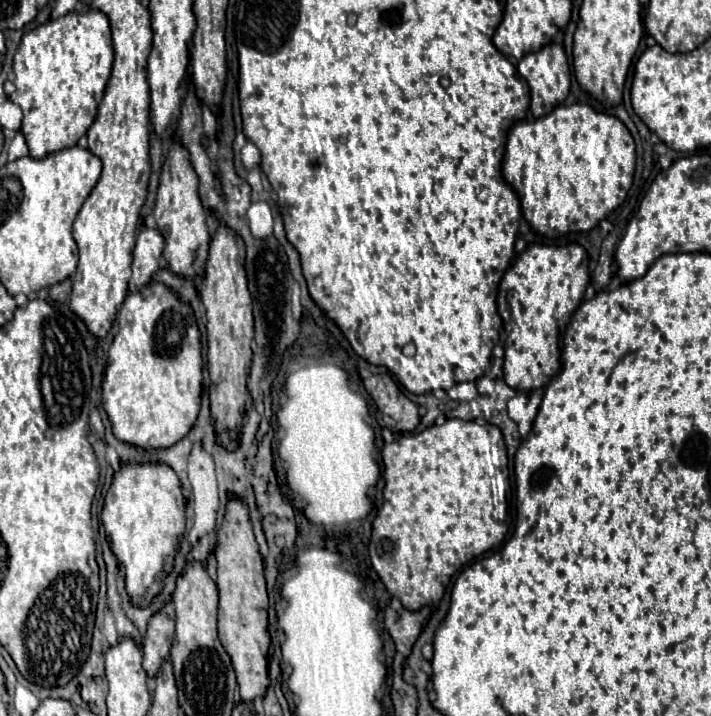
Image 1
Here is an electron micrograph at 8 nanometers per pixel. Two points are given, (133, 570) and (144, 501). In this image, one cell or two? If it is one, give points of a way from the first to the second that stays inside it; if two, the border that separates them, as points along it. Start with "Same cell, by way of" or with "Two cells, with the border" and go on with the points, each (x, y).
Same cell, by way of (146, 538)

